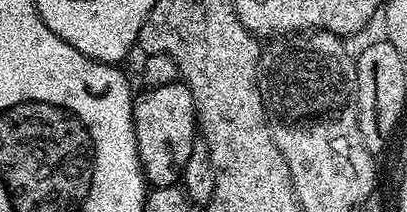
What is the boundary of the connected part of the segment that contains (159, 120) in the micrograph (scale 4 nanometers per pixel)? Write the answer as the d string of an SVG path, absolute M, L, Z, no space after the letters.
M182 82L161 85L143 92L144 96L134 101L135 141L139 151L139 160L143 163L143 175L148 185L157 188L169 188L180 183L183 167L189 158L190 148L197 139L197 117L191 89Z

